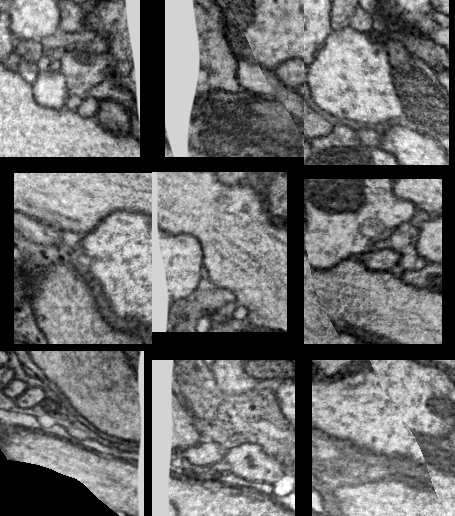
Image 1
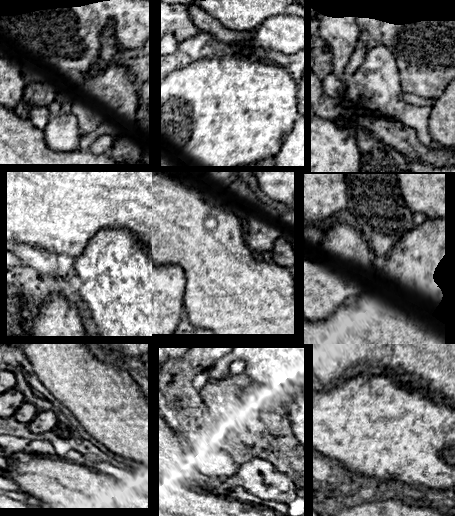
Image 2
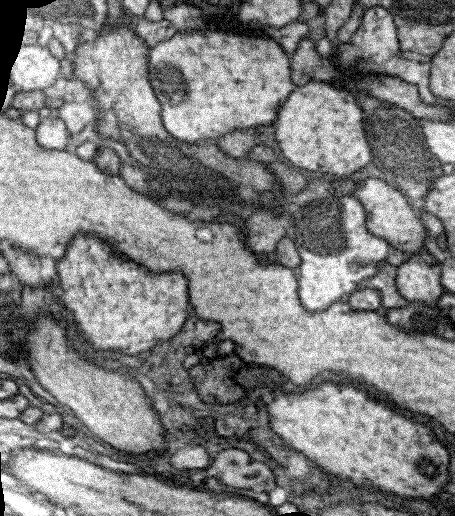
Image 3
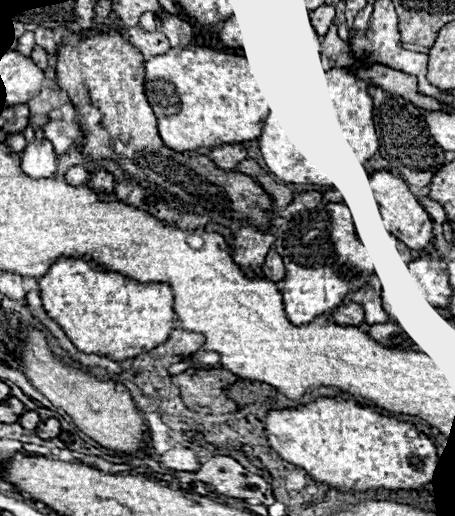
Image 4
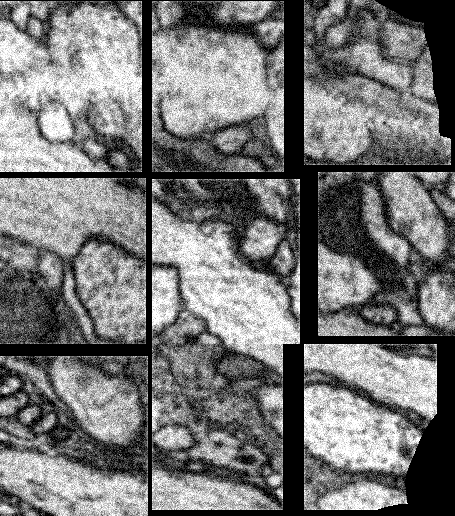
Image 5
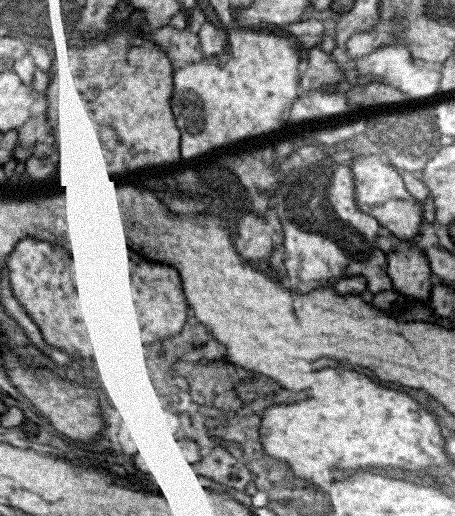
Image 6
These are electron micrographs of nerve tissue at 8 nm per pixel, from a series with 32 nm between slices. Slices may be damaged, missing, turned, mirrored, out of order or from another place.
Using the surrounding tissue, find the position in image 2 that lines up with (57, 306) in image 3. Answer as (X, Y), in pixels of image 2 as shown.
(72, 297)

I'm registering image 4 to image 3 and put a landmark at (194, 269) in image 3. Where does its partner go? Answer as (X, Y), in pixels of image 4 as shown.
(183, 278)

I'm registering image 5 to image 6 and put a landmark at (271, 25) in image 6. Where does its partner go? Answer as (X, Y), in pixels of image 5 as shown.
(239, 23)

